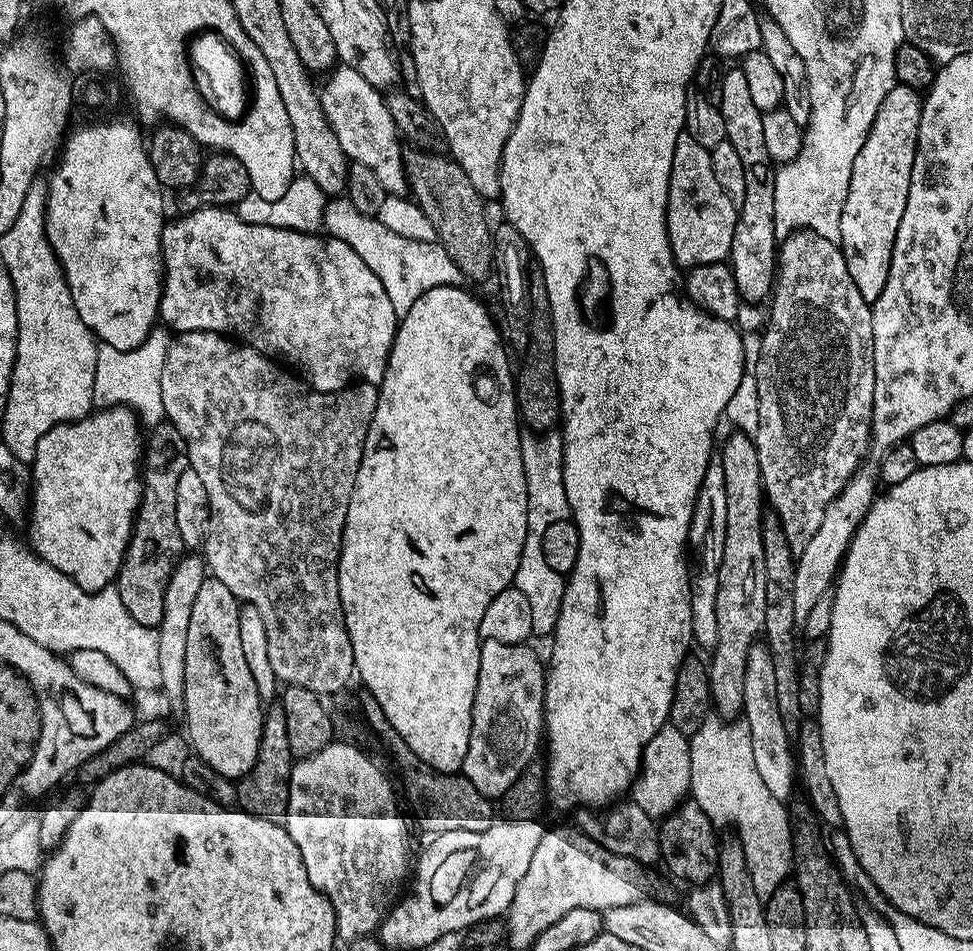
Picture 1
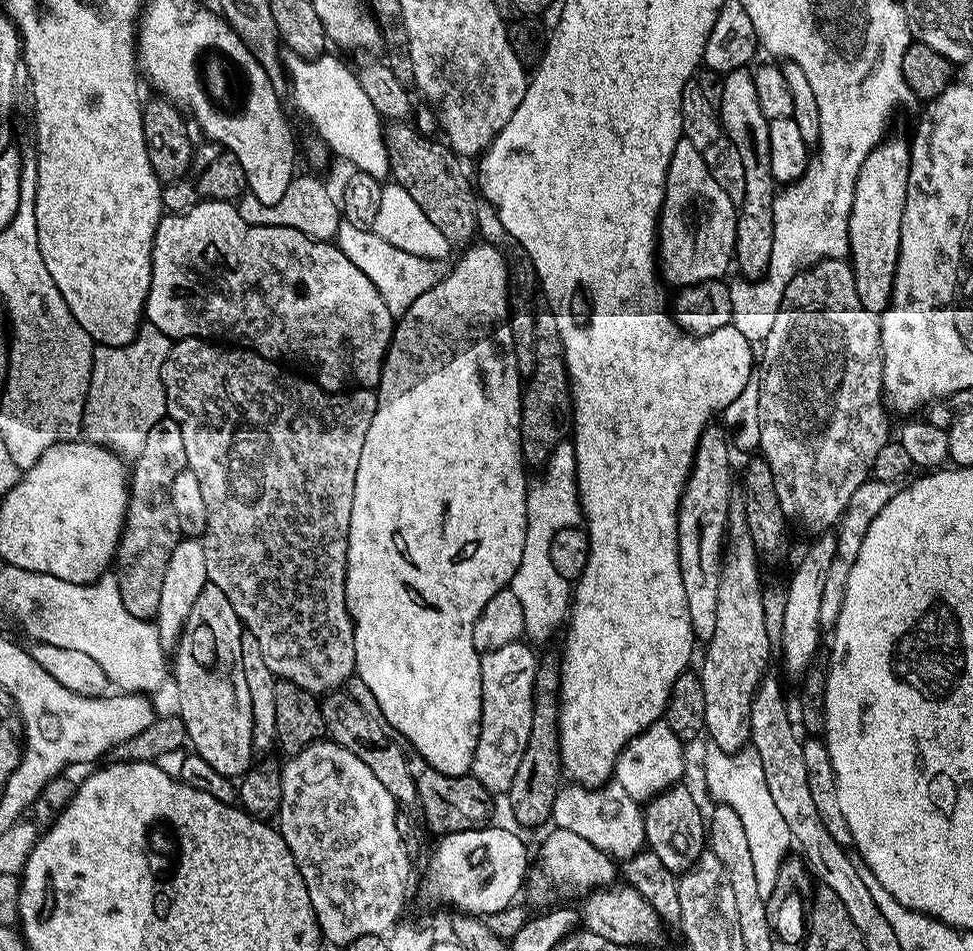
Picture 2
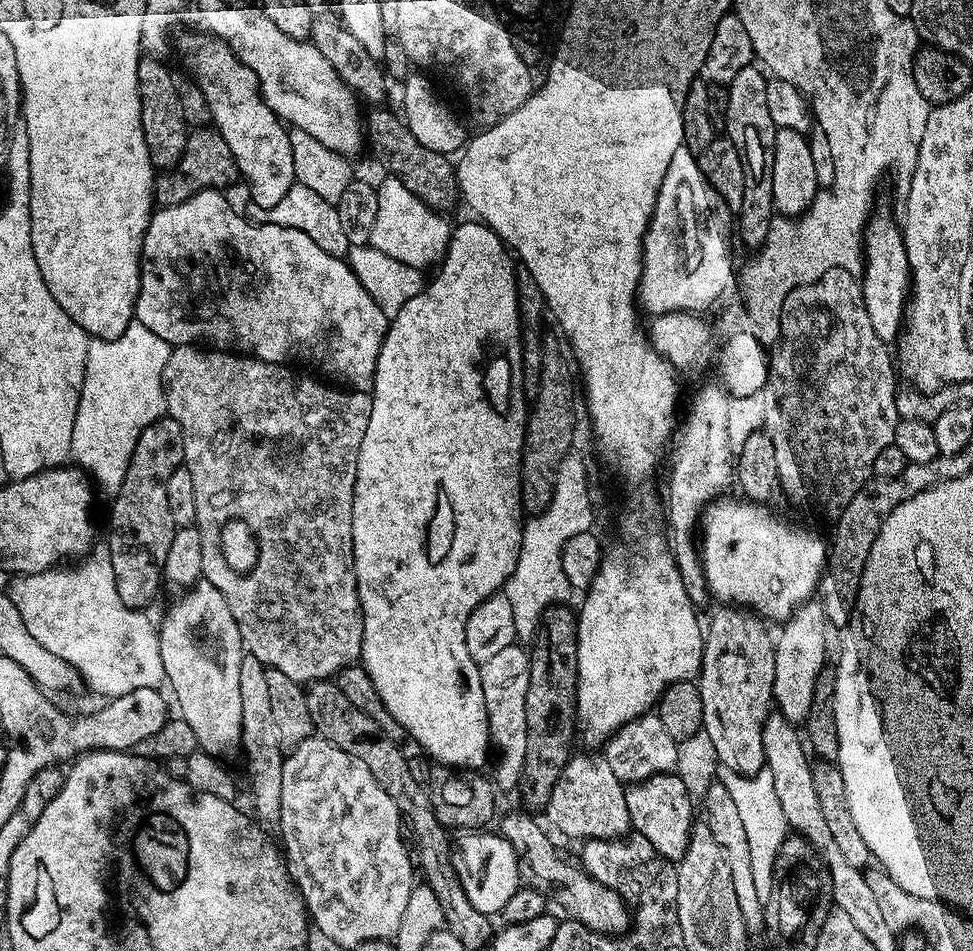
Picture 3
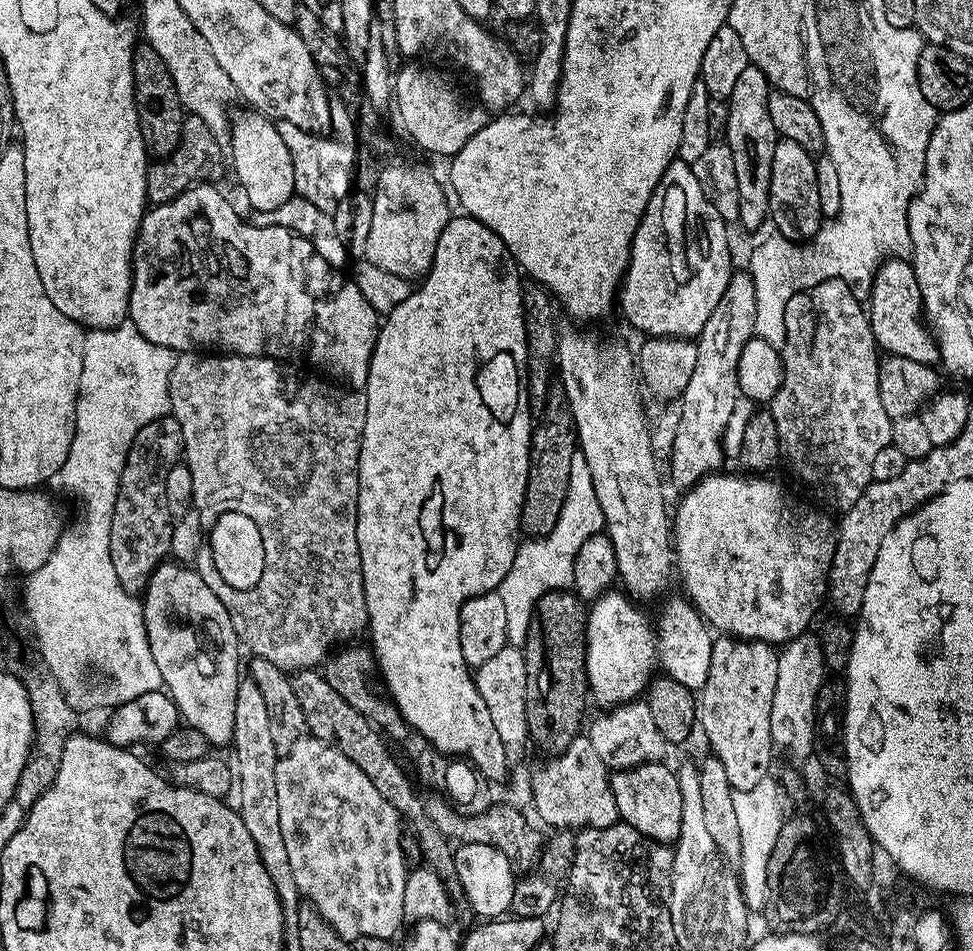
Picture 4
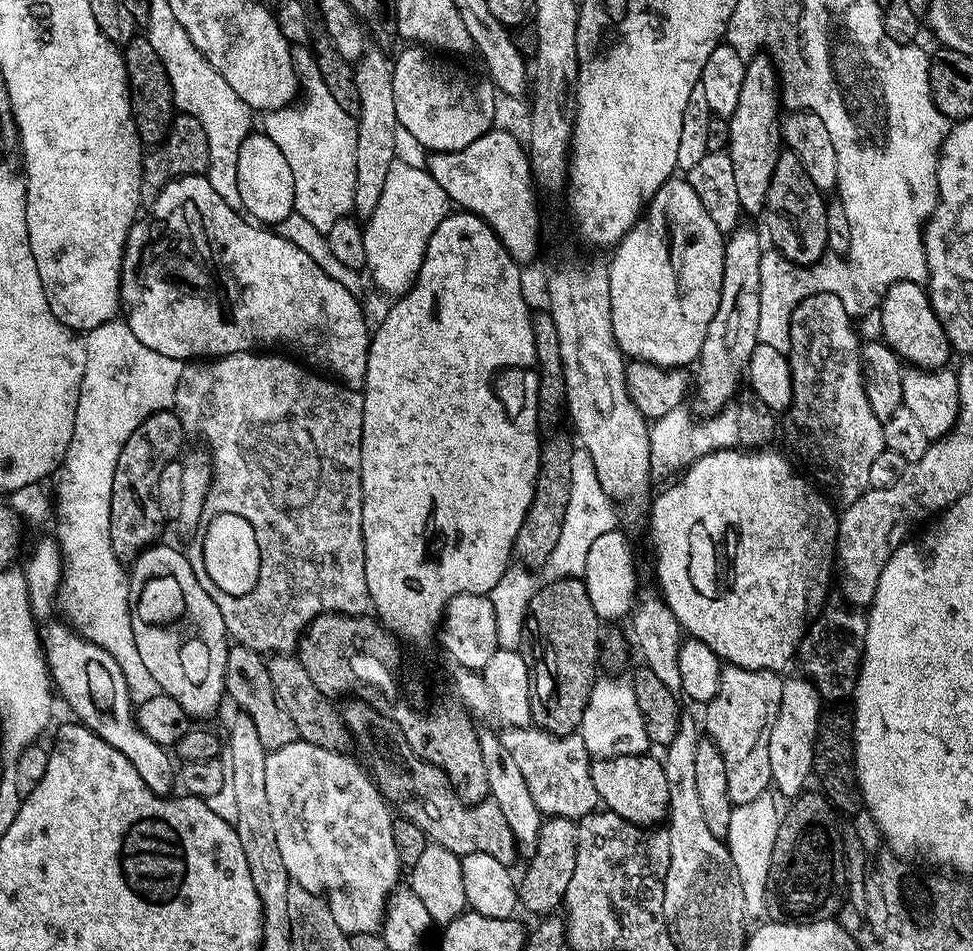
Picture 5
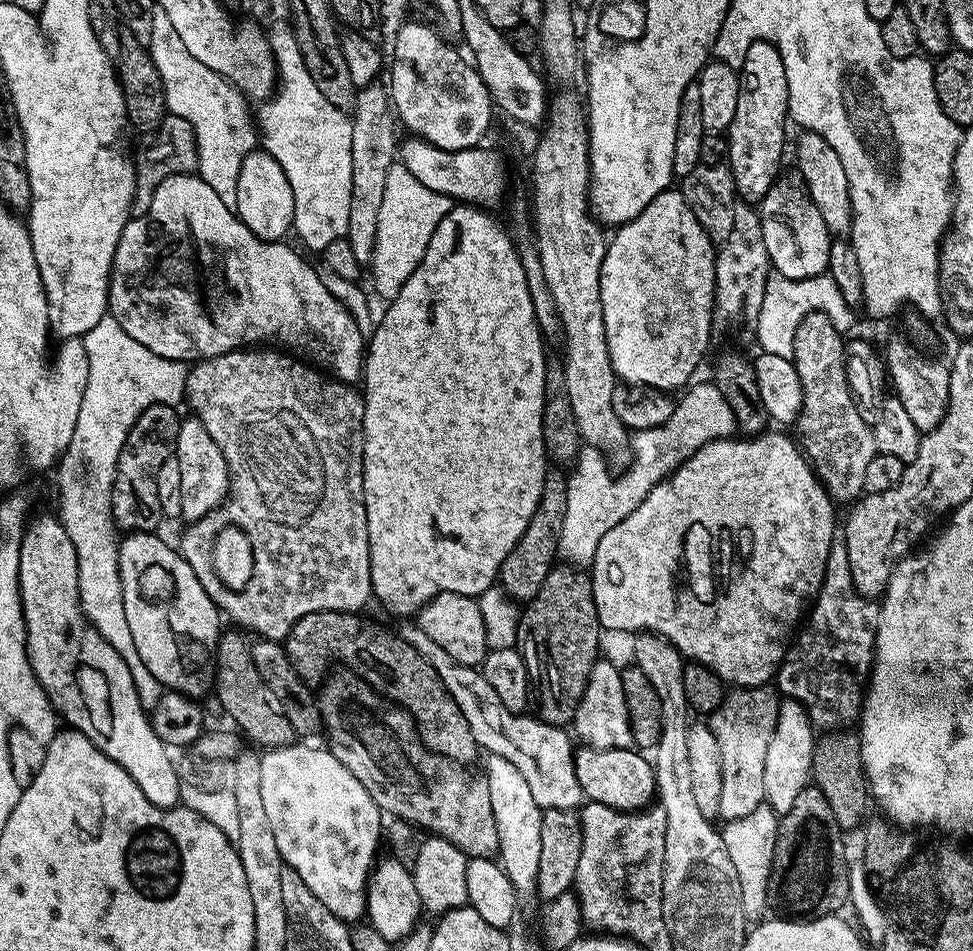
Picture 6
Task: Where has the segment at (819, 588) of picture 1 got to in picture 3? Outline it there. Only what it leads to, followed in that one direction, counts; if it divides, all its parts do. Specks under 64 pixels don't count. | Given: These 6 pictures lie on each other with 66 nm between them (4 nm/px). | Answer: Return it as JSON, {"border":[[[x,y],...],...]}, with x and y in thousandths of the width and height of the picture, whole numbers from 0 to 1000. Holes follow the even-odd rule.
{"border":[[[842,630],[829,631],[822,636],[810,652],[805,653],[806,660],[797,670],[795,721],[793,735],[801,752],[807,753],[815,763],[829,758],[832,738],[837,734],[837,721],[844,714],[847,693],[851,690],[851,665],[853,657],[845,641]]]}

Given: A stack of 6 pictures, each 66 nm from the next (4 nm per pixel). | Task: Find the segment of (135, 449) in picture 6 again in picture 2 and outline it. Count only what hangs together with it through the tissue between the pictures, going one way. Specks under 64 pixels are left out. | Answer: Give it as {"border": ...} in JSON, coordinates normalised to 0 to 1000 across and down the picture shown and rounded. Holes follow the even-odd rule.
{"border":[[[172,436],[160,442],[154,456],[150,456],[146,477],[142,477],[142,482],[134,488],[132,535],[117,586],[123,628],[138,650],[156,652],[162,641],[162,635],[140,635],[140,631],[162,631],[161,627],[156,627],[156,623],[160,623],[156,614],[160,614],[160,606],[164,606],[164,601],[171,601],[171,591],[175,591],[179,574],[187,567],[183,540],[179,540],[179,528],[173,513],[179,511],[179,503],[183,503],[192,490],[191,468],[187,466],[187,451],[183,449],[183,444]],[[148,589],[152,589],[152,597],[144,597]]]}

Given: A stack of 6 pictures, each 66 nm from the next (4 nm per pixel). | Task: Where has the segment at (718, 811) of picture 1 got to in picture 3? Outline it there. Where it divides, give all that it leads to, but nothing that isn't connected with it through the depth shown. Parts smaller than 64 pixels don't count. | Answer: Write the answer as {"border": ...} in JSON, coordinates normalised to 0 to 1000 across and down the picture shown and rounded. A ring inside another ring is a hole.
{"border":[[[782,810],[775,816],[763,816],[760,812],[745,811],[742,821],[758,848],[768,884],[771,885],[772,917],[775,919],[776,935],[779,936],[779,943],[787,948],[793,935],[797,899],[800,898],[804,885],[812,878],[808,856],[804,856],[800,835],[795,835],[795,818],[791,818],[787,810]]]}

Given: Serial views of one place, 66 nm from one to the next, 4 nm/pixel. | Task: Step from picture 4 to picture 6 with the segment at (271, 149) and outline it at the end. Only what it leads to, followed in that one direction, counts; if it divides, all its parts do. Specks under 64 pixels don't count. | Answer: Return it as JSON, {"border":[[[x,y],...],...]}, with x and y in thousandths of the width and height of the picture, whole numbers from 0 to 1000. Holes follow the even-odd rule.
{"border":[[[260,158],[253,162],[245,183],[242,224],[265,251],[288,254],[295,249],[292,248],[295,244],[301,243],[301,208],[302,200],[298,200],[298,191],[294,191],[292,180],[286,175],[286,170],[282,170],[282,166],[277,166],[275,160]]]}

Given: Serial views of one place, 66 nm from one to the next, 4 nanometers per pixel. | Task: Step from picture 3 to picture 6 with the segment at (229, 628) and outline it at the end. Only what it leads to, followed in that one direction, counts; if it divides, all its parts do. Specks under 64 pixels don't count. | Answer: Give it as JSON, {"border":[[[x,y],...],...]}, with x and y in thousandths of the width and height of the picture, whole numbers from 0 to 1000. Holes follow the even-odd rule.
{"border":[[[137,559],[126,565],[127,569],[122,569],[120,593],[123,600],[123,611],[125,612],[125,637],[129,637],[129,655],[134,658],[134,667],[138,671],[138,683],[142,683],[142,692],[146,692],[146,696],[150,700],[150,705],[154,705],[154,709],[158,709],[158,713],[170,725],[186,728],[189,732],[206,734],[210,727],[215,727],[216,720],[220,715],[220,691],[222,689],[222,676],[228,672],[228,659],[226,660],[226,652],[228,653],[228,645],[222,638],[222,634],[212,625],[212,620],[208,616],[208,612],[203,612],[203,604],[199,604],[199,599],[195,599],[195,591],[189,589],[188,584],[180,575],[177,576],[169,568],[163,568],[163,563],[154,559]]]}

